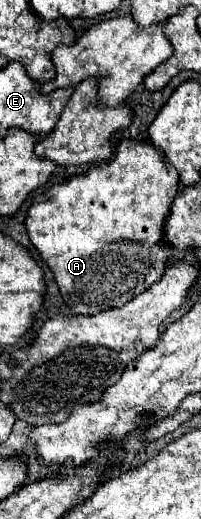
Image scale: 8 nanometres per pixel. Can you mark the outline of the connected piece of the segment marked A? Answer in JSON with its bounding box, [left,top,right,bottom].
[25,140,179,316]

